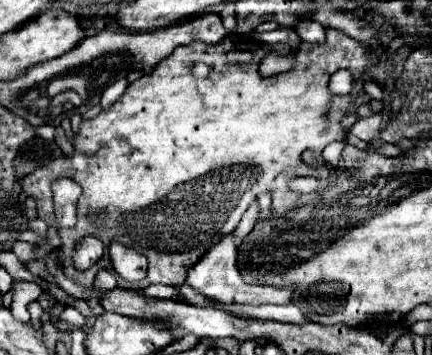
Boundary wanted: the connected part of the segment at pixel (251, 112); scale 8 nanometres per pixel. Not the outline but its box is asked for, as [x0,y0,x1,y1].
[21,28,383,252]

